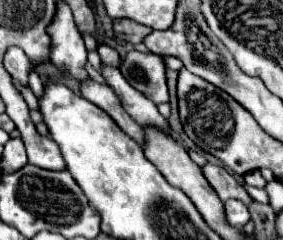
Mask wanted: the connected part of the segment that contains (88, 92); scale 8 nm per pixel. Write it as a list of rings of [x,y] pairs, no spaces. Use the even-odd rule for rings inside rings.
[[[93,80],[89,82],[83,82],[81,84],[81,94],[83,98],[87,98],[89,102],[93,102],[95,106],[99,106],[101,110],[105,110],[115,122],[117,126],[127,134],[131,136],[137,144],[145,144],[145,130],[133,122],[133,118],[121,108],[121,102],[117,100],[117,94],[105,86],[105,84],[97,84]]]

